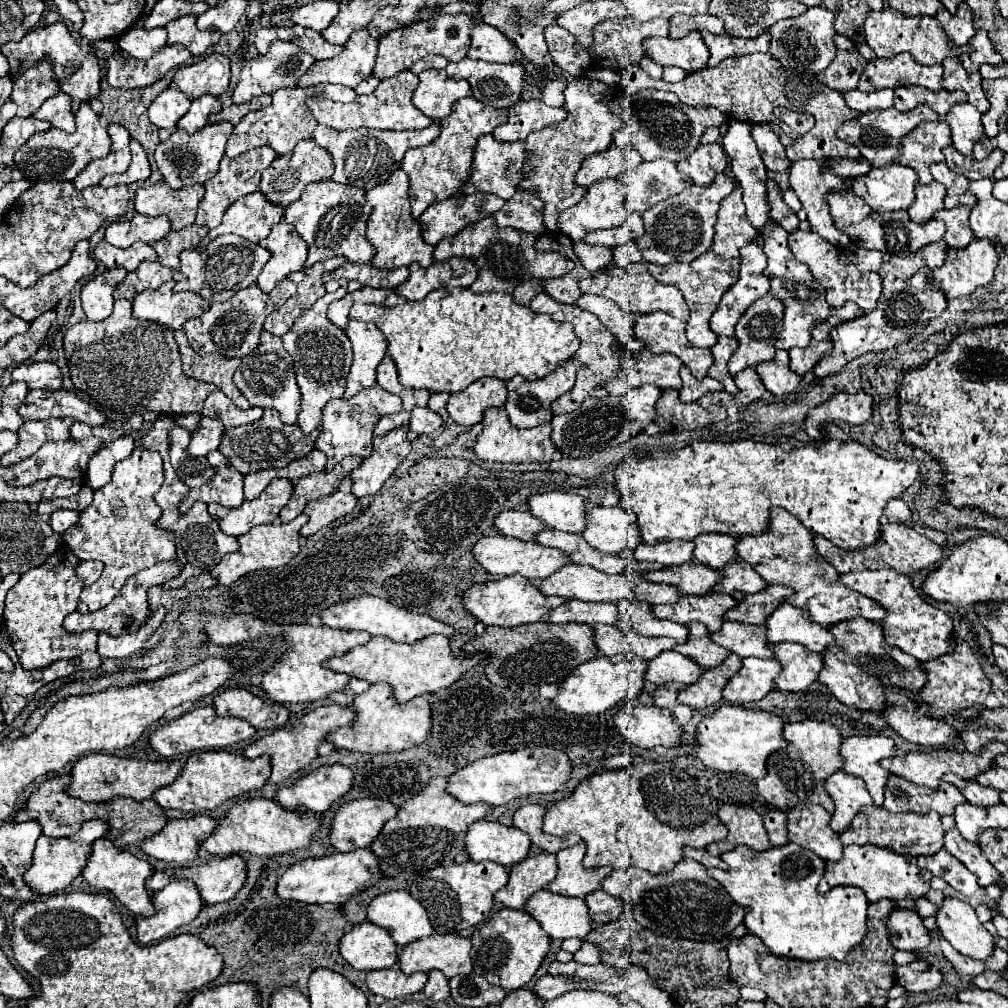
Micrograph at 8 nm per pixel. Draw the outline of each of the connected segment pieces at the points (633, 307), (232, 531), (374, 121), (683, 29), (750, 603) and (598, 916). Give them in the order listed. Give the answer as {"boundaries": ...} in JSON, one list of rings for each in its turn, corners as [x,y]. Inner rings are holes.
{"boundaries":[[[[631,263],[629,265],[629,273],[627,269],[623,267],[613,267],[609,269],[607,273],[603,273],[601,277],[589,277],[589,279],[583,279],[579,283],[581,291],[583,293],[595,293],[595,295],[603,295],[611,301],[615,301],[623,311],[627,313],[651,313],[651,311],[665,311],[673,317],[679,317],[683,321],[687,321],[689,317],[689,309],[687,309],[687,303],[685,303],[685,297],[679,289],[675,289],[673,285],[663,285],[659,281],[655,281],[645,269],[641,263]]],[[[273,479],[271,485],[253,501],[243,501],[237,509],[225,509],[217,503],[209,503],[209,515],[219,523],[227,535],[245,535],[251,527],[273,523],[279,511],[285,507],[293,493],[289,479]]],[[[403,71],[391,79],[385,79],[377,85],[377,89],[371,95],[359,95],[353,103],[335,103],[323,97],[309,97],[307,107],[313,111],[315,119],[321,125],[333,127],[333,129],[359,129],[359,127],[373,127],[373,129],[389,129],[389,131],[409,131],[409,129],[423,129],[431,125],[433,121],[423,115],[413,103],[411,95],[417,87],[417,75],[411,71]]],[[[675,15],[669,19],[669,37],[671,39],[681,39],[685,37],[687,33],[691,31],[699,31],[705,27],[703,23],[703,17],[697,15],[697,17],[689,17],[689,15]]],[[[767,585],[767,589],[747,595],[743,603],[739,603],[731,613],[727,613],[727,621],[739,621],[739,623],[755,623],[755,625],[765,625],[767,617],[783,605],[785,597],[789,597],[793,589],[783,587],[783,585]]],[[[603,891],[589,893],[585,897],[585,903],[589,907],[589,915],[591,915],[595,925],[611,923],[611,921],[619,919],[621,913],[623,913],[623,901],[619,901],[617,897],[611,897],[611,895],[603,893]]]]}

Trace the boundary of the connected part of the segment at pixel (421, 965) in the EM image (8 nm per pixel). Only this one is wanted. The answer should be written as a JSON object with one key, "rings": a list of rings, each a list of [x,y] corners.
{"rings":[[[439,935],[425,937],[405,945],[399,953],[399,969],[403,973],[431,973],[431,969],[441,971],[447,979],[457,975],[469,975],[471,965],[471,941],[459,935]]]}

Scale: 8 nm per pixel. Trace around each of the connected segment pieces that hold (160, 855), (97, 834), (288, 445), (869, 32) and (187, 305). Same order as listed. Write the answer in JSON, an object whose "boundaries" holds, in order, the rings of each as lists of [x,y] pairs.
{"boundaries":[[[[197,815],[191,819],[167,821],[167,825],[155,837],[145,839],[141,849],[165,863],[185,865],[197,859],[197,851],[201,849],[201,841],[205,841],[219,825],[217,819]]],[[[99,819],[87,821],[81,827],[81,831],[77,831],[71,837],[53,839],[53,837],[41,835],[37,839],[37,847],[35,847],[35,853],[33,853],[33,865],[25,873],[25,881],[37,893],[43,893],[43,895],[53,895],[53,893],[59,893],[59,891],[67,889],[73,883],[73,879],[83,873],[83,869],[89,861],[89,855],[91,855],[91,845],[101,837],[107,837],[107,821],[99,821]]],[[[265,409],[259,421],[223,431],[223,441],[219,445],[219,451],[227,457],[229,467],[237,469],[241,475],[247,475],[259,469],[283,469],[291,461],[307,457],[307,453],[311,453],[311,449],[315,447],[317,435],[319,431],[313,431],[311,435],[305,437],[297,425],[283,425],[275,409]]],[[[891,7],[881,11],[871,11],[865,19],[865,39],[867,45],[877,53],[877,57],[895,57],[903,51],[911,53],[919,65],[939,65],[947,57],[959,57],[971,51],[971,45],[955,45],[939,29],[935,17],[907,17]]],[[[175,281],[163,283],[159,289],[147,289],[133,299],[133,317],[155,321],[173,331],[181,329],[185,321],[199,317],[209,309],[209,303],[191,291],[173,291]]]]}

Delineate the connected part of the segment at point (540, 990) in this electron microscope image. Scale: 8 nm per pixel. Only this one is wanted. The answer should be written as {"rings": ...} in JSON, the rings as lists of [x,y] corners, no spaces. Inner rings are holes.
{"rings":[[[545,975],[537,981],[537,985],[533,987],[533,991],[543,999],[543,1001],[551,1001],[567,991],[575,991],[575,989],[581,989],[579,981],[575,981],[573,977],[551,977],[551,975]]]}

